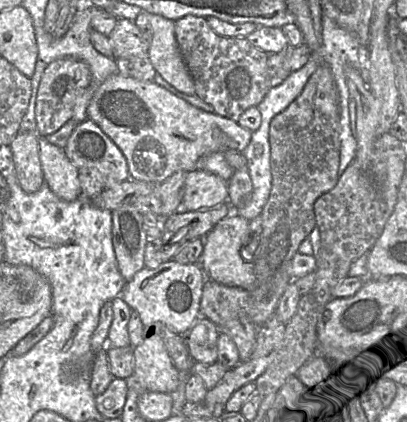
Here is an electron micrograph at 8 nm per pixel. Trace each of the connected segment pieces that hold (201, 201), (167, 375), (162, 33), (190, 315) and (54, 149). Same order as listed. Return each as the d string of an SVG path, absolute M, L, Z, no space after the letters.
M204 170L187 172L181 209L195 212L228 202L227 181Z
M152 333L133 348L135 384L142 391L170 394L180 383L175 368L158 333Z
M146 13L152 28L147 56L156 72L176 90L195 95L195 84L178 47L175 21Z
M169 260L154 269L143 267L126 283L120 296L131 309L134 309L139 313L144 327L164 326L169 330L182 335L186 341L186 335L189 329L200 316L200 303L205 281L206 275L199 264L180 264L175 260Z
M46 136L38 137L38 147L44 182L50 190L68 202L83 197L78 169L69 161L64 149L51 144Z

